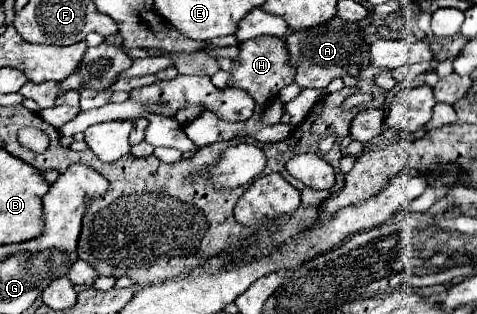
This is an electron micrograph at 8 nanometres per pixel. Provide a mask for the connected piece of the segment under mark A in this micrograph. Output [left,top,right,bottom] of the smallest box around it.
[287,17,365,89]

